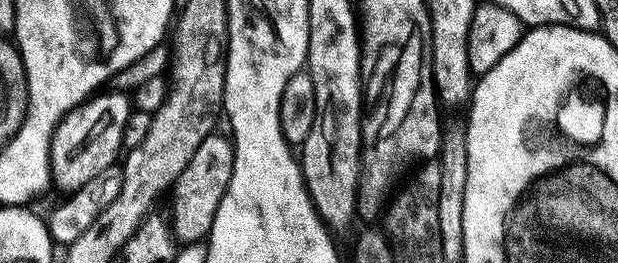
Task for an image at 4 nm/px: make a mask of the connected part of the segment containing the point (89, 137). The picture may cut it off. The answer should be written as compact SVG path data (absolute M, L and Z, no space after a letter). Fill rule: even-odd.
M99 92L90 100L77 106L59 121L59 126L55 129L55 135L51 137L51 182L59 185L63 192L79 190L93 176L101 176L101 172L112 169L116 165L115 157L120 157L123 150L123 133L125 126L131 116L133 102L126 93Z

